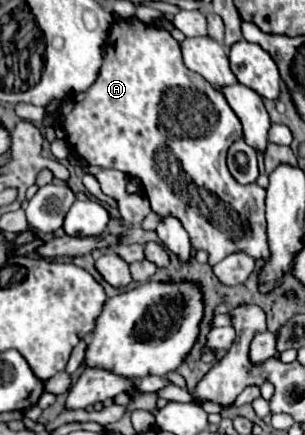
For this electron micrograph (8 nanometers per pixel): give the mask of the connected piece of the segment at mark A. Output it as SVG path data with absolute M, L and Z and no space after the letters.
M116 20L114 26L112 26L112 30L110 30L110 36L108 36L104 64L102 64L102 68L98 72L96 82L86 92L76 94L76 96L68 98L62 104L60 120L62 120L62 126L64 126L66 134L68 134L68 144L76 150L76 154L80 158L84 158L88 164L94 164L94 166L100 166L100 168L114 168L114 170L124 172L126 176L138 178L140 184L142 184L142 188L144 188L144 194L150 200L152 210L160 218L162 216L174 216L174 218L178 218L182 222L182 226L186 228L188 236L190 236L192 248L208 252L208 264L210 266L216 266L226 256L238 254L238 252L244 252L244 254L248 254L254 260L264 260L266 262L266 256L270 256L270 246L268 246L268 240L266 240L266 216L264 216L266 190L260 188L258 184L246 184L246 186L238 184L230 176L228 166L226 166L226 152L228 152L228 148L230 148L232 142L236 142L238 138L242 138L242 124L238 124L238 116L234 116L234 112L228 106L228 102L222 96L222 92L218 88L214 88L212 84L206 84L206 80L202 80L202 76L198 76L196 72L190 72L182 64L180 44L170 36L170 32L160 30L160 28L154 28L154 26L148 26L148 24L140 22L140 20Z

